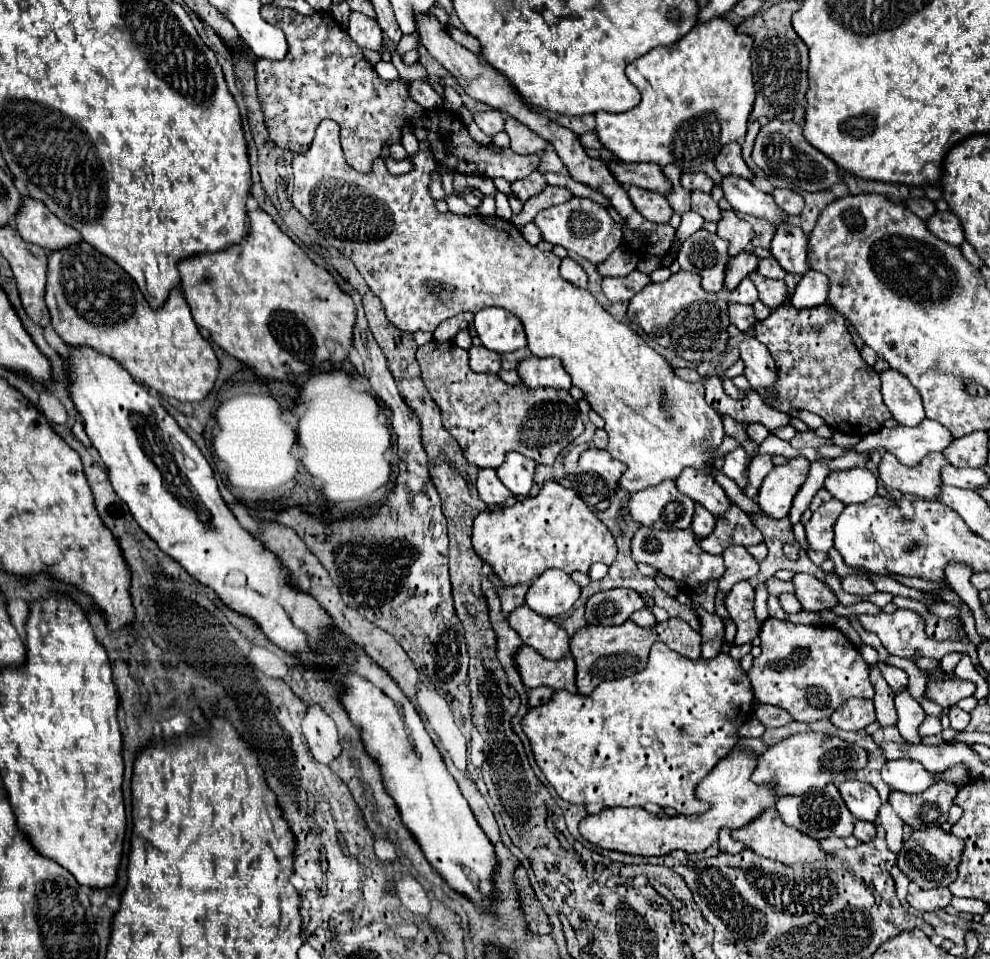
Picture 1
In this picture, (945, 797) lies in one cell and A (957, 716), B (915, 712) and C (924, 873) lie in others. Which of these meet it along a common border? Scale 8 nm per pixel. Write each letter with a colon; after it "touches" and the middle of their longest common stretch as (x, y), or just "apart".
A: apart
B: apart
C: touches (926, 828)

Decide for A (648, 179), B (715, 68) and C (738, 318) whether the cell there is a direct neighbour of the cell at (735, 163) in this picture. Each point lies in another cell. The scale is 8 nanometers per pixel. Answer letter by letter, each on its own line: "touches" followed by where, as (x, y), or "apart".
A: apart
B: touches (725, 145)
C: apart

